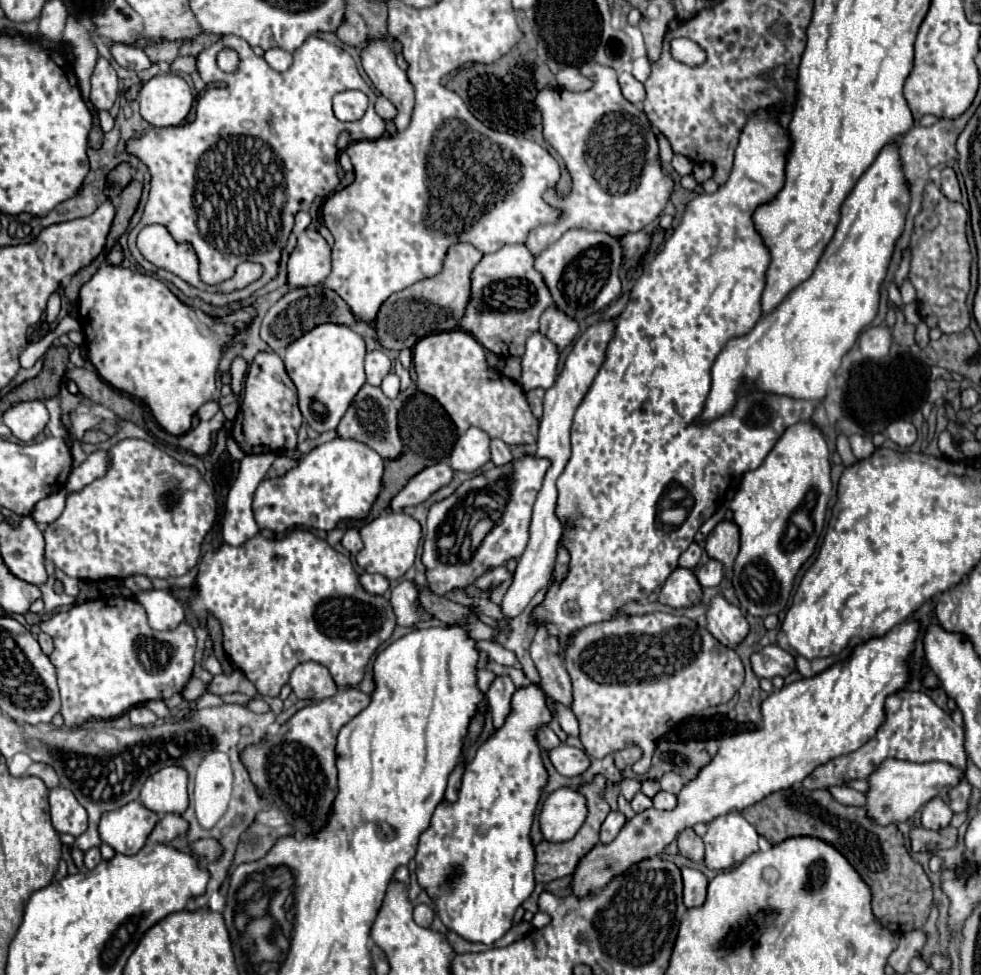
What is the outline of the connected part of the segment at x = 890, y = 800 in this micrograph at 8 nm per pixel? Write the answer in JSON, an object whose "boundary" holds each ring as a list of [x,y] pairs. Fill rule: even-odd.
{"boundary":[[[883,760],[879,768],[873,770],[867,778],[867,792],[865,792],[865,810],[867,818],[871,818],[879,826],[889,826],[911,818],[923,804],[931,798],[949,792],[953,786],[961,782],[961,770],[943,764],[943,762],[929,762],[929,764],[913,764],[903,760]]]}

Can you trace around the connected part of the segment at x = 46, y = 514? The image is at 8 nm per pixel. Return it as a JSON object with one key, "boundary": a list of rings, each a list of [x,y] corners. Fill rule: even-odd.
{"boundary":[[[59,490],[55,494],[49,494],[47,498],[39,500],[31,512],[33,520],[39,522],[39,524],[51,524],[55,522],[61,512],[63,512],[63,506],[65,506],[65,498],[67,498],[67,492],[65,490]]]}

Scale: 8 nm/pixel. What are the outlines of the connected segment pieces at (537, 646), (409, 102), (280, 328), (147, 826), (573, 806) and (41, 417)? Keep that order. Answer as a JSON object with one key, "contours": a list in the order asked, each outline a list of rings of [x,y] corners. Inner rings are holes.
{"contours":[[[[539,624],[529,652],[541,676],[541,688],[545,690],[545,694],[551,700],[571,706],[571,680],[563,666],[563,648],[559,638],[551,636],[545,624]]],[[[369,38],[361,50],[361,64],[375,88],[395,104],[399,116],[393,120],[397,130],[405,130],[413,112],[413,86],[407,72],[397,66],[397,54],[387,38]]],[[[323,284],[295,288],[269,308],[269,312],[265,314],[265,318],[261,322],[261,338],[271,346],[271,350],[281,352],[293,340],[297,340],[303,332],[309,332],[311,328],[325,324],[325,322],[337,322],[337,324],[349,326],[351,322],[355,322],[355,316],[351,314],[349,306],[333,290],[327,290]],[[301,318],[303,318],[303,324],[301,324]]],[[[129,802],[123,808],[105,812],[101,816],[101,822],[99,822],[99,838],[105,844],[109,844],[115,852],[131,856],[131,854],[137,854],[143,848],[143,844],[147,842],[147,834],[155,828],[155,824],[157,824],[157,814],[153,814],[151,810],[147,810],[141,802]]],[[[559,788],[547,796],[539,814],[539,828],[545,840],[571,840],[587,818],[585,798],[571,788]]],[[[31,400],[31,402],[17,402],[15,406],[9,406],[1,422],[11,428],[11,432],[21,440],[29,442],[33,440],[39,432],[45,430],[49,422],[49,412],[41,400]]]]}

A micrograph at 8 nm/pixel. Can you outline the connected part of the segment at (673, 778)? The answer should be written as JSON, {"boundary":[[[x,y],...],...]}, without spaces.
{"boundary":[[[667,772],[659,782],[661,782],[661,788],[671,794],[679,794],[679,790],[685,786],[685,780],[675,772]]]}

